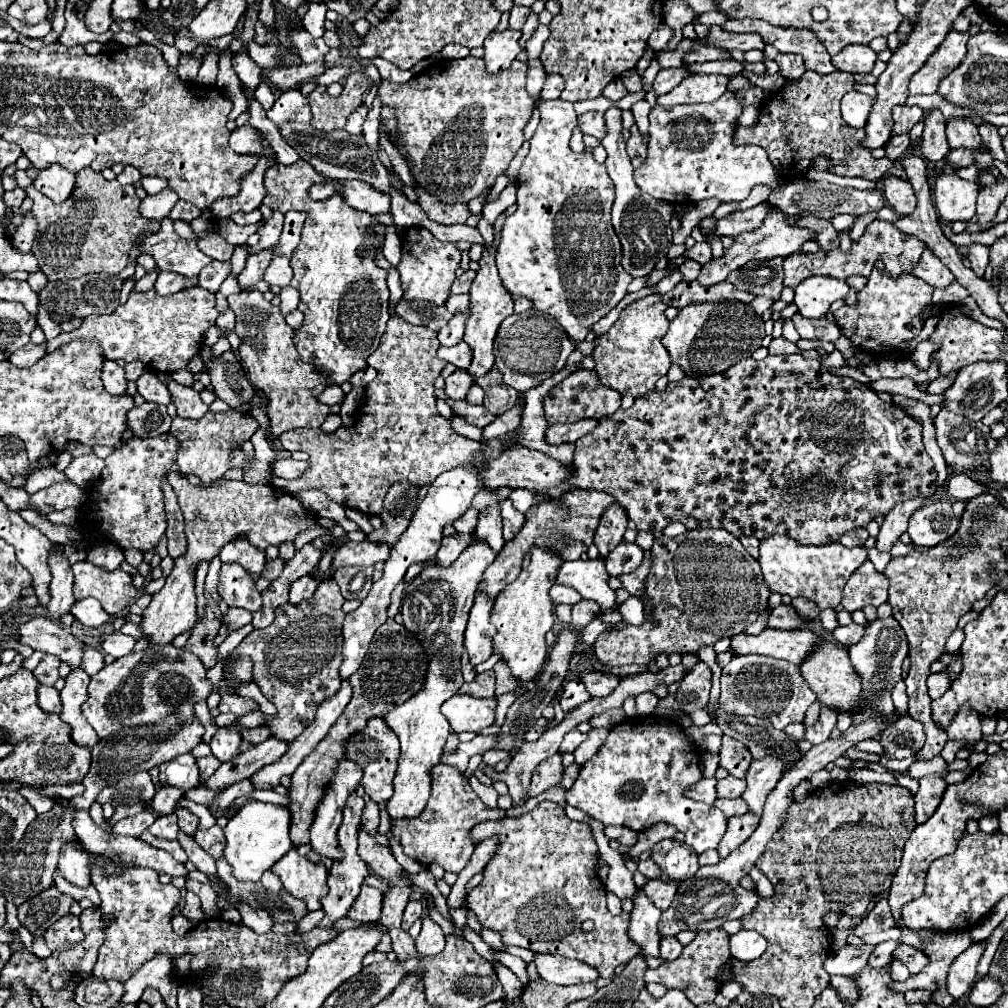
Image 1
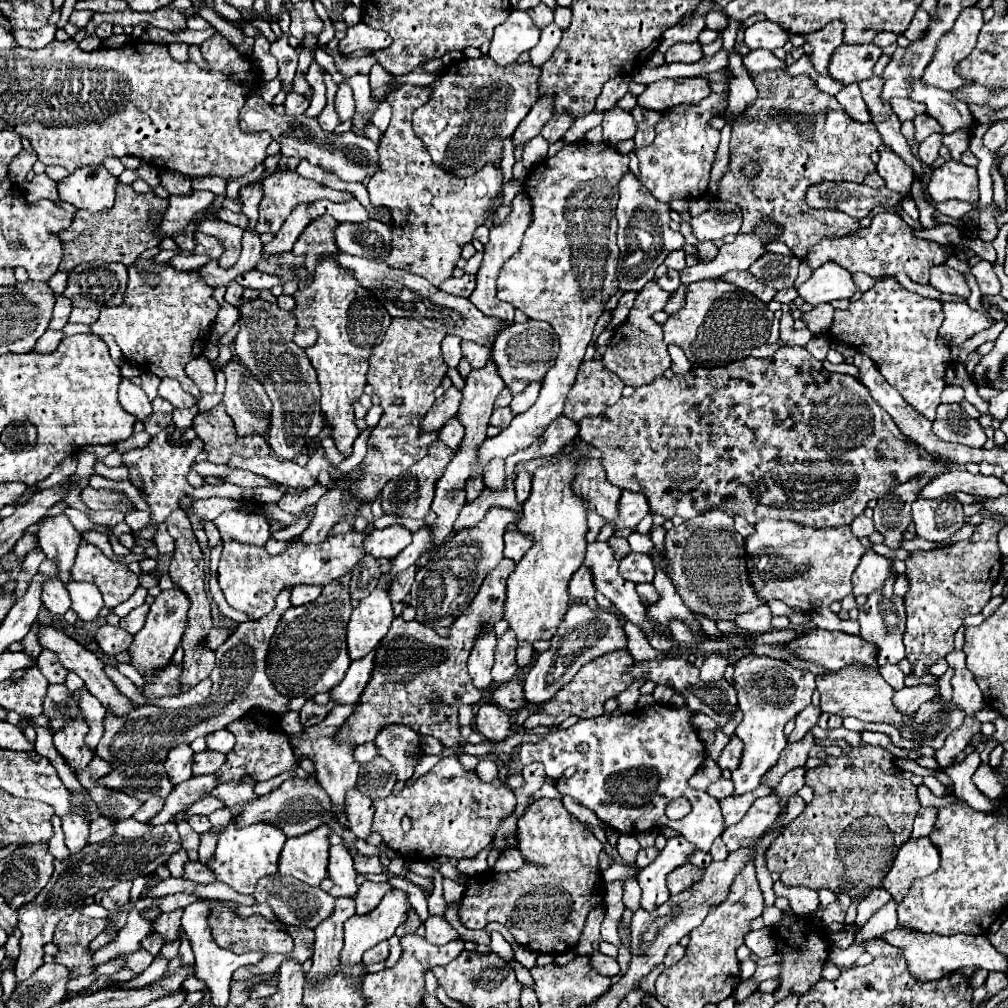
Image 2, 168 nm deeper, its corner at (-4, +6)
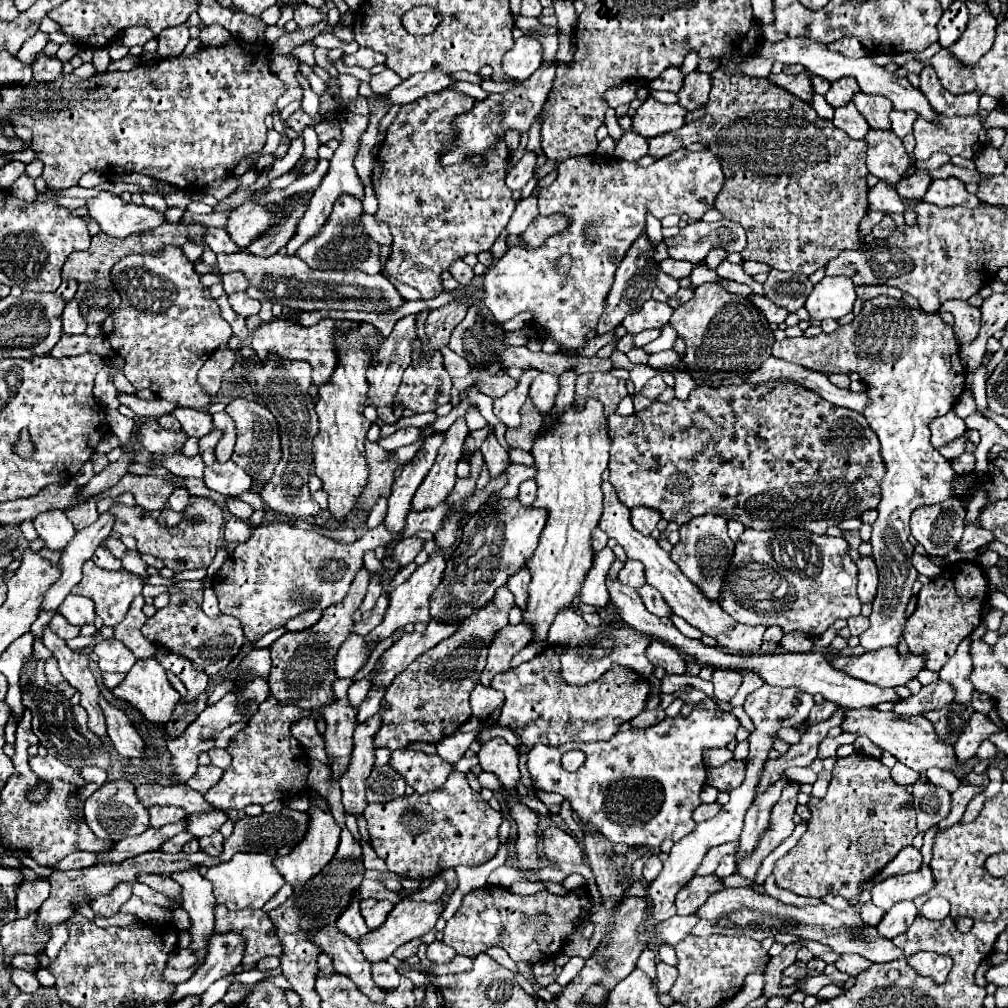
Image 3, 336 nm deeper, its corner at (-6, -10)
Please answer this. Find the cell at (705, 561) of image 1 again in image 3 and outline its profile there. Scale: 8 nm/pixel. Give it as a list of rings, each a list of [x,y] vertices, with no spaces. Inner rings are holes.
[[[700,516],[680,528],[680,542],[672,548],[670,556],[678,564],[678,568],[682,568],[682,572],[688,576],[688,580],[692,580],[692,584],[696,584],[700,590],[704,590],[704,596],[708,596],[708,600],[718,602],[726,572],[728,572],[728,564],[732,560],[734,546],[736,544],[728,536],[726,518]]]

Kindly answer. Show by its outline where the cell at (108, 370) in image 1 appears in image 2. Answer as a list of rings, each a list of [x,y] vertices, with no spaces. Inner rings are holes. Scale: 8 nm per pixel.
[[[122,380],[118,388],[118,402],[122,408],[126,408],[128,414],[132,414],[138,422],[144,422],[152,416],[152,402],[144,394],[144,390],[130,380]]]

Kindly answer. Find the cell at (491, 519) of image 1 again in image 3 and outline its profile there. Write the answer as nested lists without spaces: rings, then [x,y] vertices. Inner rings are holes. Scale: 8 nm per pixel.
[[[488,436],[480,450],[482,450],[482,456],[484,456],[486,468],[490,472],[490,478],[502,476],[506,472],[506,468],[510,466],[510,458],[508,458],[508,452],[500,446],[500,442],[494,436]]]

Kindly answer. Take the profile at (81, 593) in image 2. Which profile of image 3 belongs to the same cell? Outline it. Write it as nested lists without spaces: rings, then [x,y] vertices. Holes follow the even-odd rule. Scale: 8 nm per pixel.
[[[66,596],[66,600],[60,604],[58,612],[74,626],[84,626],[92,624],[96,620],[96,608],[94,602],[86,596]]]

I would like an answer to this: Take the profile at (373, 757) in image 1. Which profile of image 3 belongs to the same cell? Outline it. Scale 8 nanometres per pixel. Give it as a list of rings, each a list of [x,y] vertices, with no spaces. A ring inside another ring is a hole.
[[[394,750],[390,756],[392,768],[410,784],[418,794],[426,794],[442,788],[452,764],[444,762],[440,756],[428,756],[416,750]]]

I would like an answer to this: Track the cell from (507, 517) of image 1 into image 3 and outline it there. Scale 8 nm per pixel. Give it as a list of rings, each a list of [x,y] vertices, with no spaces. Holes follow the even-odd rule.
[[[524,566],[520,572],[512,574],[512,576],[508,578],[508,582],[506,582],[508,588],[512,590],[514,598],[516,598],[516,604],[518,604],[520,608],[524,608],[526,598],[528,598],[528,582],[530,582],[530,572],[528,572],[526,566]]]

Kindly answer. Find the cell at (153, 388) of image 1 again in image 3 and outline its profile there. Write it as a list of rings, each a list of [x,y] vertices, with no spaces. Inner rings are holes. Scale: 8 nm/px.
[[[178,406],[172,412],[172,416],[176,416],[176,420],[182,424],[182,430],[188,436],[202,438],[202,436],[206,436],[212,430],[212,416],[208,416],[204,412],[198,412],[194,408],[180,408]]]

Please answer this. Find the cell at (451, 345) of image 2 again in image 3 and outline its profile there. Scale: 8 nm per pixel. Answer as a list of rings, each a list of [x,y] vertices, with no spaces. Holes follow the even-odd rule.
[[[472,404],[470,408],[468,408],[468,412],[466,412],[466,422],[468,422],[468,428],[470,428],[470,432],[474,432],[474,430],[480,430],[484,424],[486,424],[486,420],[482,418],[482,414],[478,412],[478,408]]]

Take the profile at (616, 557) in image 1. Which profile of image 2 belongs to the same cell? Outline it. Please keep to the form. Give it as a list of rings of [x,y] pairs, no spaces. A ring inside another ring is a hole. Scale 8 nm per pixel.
[[[632,552],[630,556],[626,556],[626,560],[620,562],[620,572],[626,580],[634,584],[642,584],[642,582],[652,582],[656,570],[652,560],[646,554]]]

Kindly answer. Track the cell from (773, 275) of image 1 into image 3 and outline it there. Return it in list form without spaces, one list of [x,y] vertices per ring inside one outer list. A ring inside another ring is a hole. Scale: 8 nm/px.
[[[770,270],[768,280],[764,282],[764,296],[770,298],[776,306],[786,308],[788,312],[796,312],[804,306],[812,288],[814,286],[804,274]]]

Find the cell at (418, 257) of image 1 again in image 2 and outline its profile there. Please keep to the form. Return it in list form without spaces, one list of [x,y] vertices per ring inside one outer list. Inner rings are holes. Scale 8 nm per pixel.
[[[404,84],[386,98],[392,106],[392,120],[378,142],[380,170],[370,178],[368,192],[370,202],[386,206],[392,214],[392,240],[386,264],[406,268],[440,286],[452,276],[462,246],[472,240],[474,230],[488,218],[494,218],[502,206],[504,174],[494,164],[486,164],[476,174],[458,178],[432,162],[422,140],[412,130],[414,110],[428,102],[430,96],[432,88],[428,86]]]

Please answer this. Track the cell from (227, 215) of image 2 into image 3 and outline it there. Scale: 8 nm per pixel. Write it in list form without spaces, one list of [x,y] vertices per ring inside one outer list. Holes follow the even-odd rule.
[[[210,228],[208,232],[206,232],[206,236],[204,236],[204,240],[206,240],[206,244],[216,252],[216,254],[220,254],[220,252],[240,252],[242,248],[238,248],[236,246],[236,242],[228,236],[228,232],[226,232],[226,228]]]

